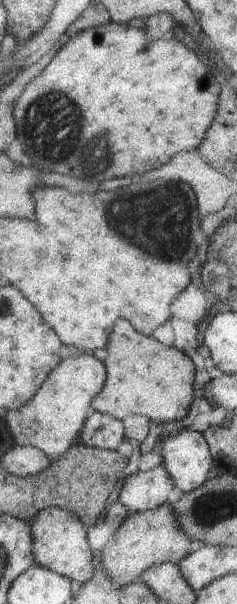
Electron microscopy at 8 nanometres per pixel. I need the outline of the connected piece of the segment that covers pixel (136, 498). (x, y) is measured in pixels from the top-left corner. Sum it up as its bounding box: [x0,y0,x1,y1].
[119,465,175,511]

